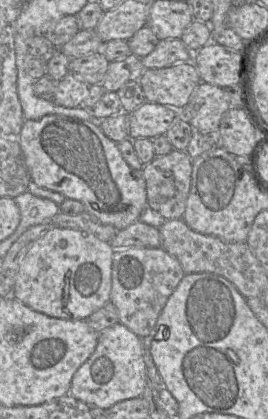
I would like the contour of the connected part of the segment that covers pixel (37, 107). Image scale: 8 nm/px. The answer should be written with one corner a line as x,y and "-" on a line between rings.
16,53
17,90
25,120
36,120
50,114
61,114
89,121
96,120
91,112
83,107
67,108
59,106
52,101
41,99
35,95
33,87
37,80
33,80
27,74
27,64
29,60
36,58
27,54

